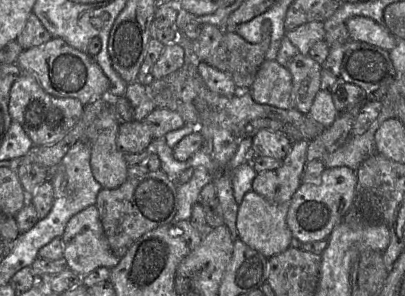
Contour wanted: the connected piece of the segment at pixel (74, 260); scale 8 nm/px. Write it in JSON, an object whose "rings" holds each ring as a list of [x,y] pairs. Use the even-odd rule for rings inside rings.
{"rings":[[[95,205],[75,214],[61,237],[64,242],[62,259],[80,276],[98,267],[111,269],[120,261],[109,246]]]}

